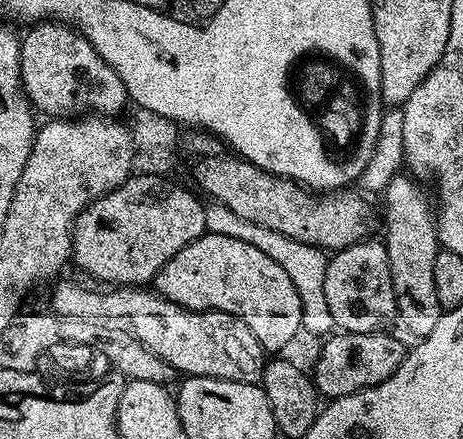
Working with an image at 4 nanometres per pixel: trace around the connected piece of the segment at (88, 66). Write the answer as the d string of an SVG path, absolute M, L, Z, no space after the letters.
M50 19L32 24L28 29L31 30L22 34L19 47L19 81L23 84L23 96L40 114L48 113L46 116L51 119L61 119L66 115L115 117L129 105L125 83L117 79L117 71L113 71L113 67L109 67L109 63L105 63L97 51L93 51L93 47L80 35L78 29Z

